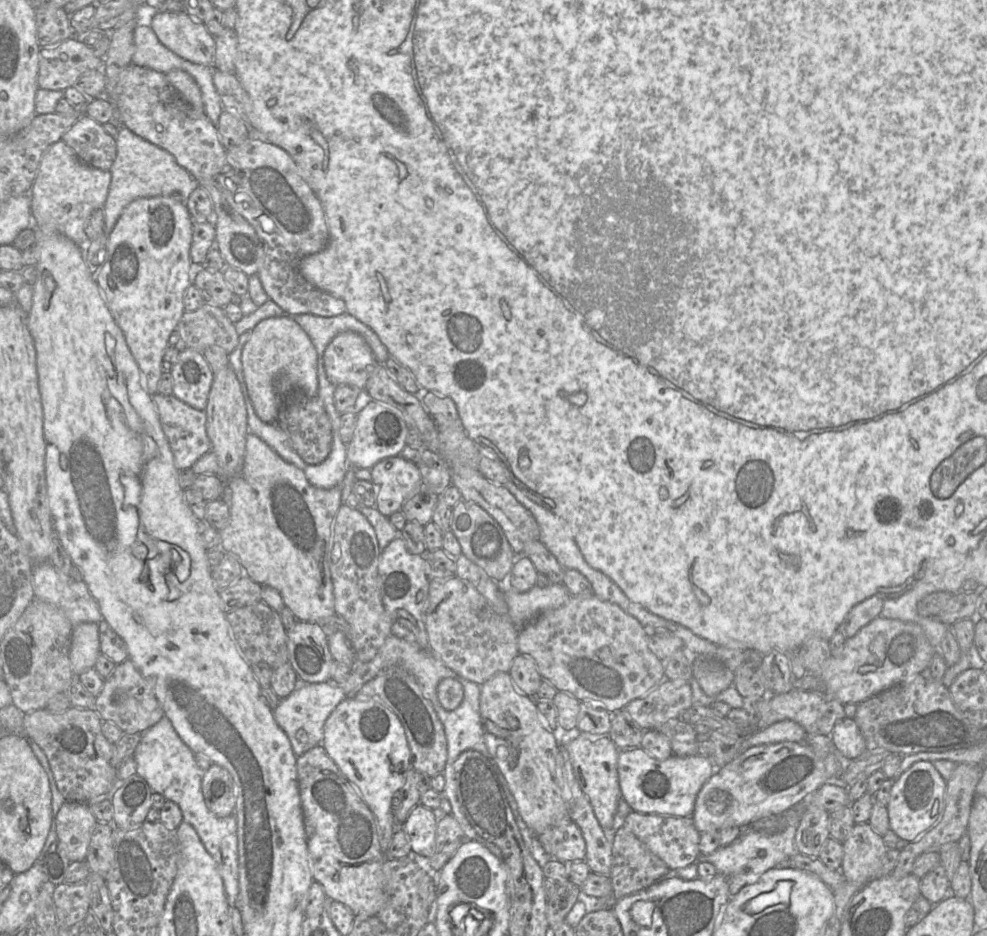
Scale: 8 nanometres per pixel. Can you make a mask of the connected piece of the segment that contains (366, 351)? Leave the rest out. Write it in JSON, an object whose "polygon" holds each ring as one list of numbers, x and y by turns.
{"polygon":[[351,331,342,332,334,337,326,347,323,358,327,378,333,385,351,385,362,391,366,389,372,367,377,363,365,339]]}

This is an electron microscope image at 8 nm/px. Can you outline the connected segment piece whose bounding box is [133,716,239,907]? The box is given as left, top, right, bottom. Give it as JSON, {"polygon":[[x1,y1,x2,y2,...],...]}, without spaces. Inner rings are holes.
{"polygon":[[164,716,141,734,141,741,133,754,137,766,136,775,142,777,155,793,179,806,183,821,195,829,205,849,214,859,230,906,236,907,239,894,236,816,217,817,207,808,201,789,204,774,196,764,195,754,181,740,168,717]]}

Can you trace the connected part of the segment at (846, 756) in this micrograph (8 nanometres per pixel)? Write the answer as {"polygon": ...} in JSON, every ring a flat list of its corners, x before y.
{"polygon":[[844,717,836,722,830,737,844,761,858,757,867,749,865,739,851,717]]}

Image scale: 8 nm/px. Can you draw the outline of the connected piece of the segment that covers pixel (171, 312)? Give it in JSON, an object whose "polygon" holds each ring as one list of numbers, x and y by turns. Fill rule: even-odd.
{"polygon":[[172,196,138,198,124,208,108,237,107,259,97,277,97,284,107,307,139,367,149,394,158,394,163,373,162,359,169,347,169,337,184,313,184,295,192,284,194,265,190,259,193,221,186,207]]}

